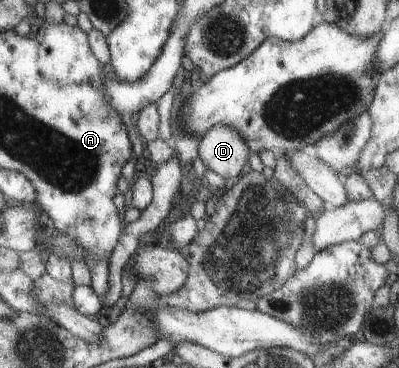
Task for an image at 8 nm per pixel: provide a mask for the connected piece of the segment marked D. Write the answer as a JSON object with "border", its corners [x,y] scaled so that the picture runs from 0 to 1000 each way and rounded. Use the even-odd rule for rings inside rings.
{"border":[[[571,342],[526,351],[496,394],[496,424],[516,462],[571,486],[596,478],[622,429],[622,397],[591,353]]]}

